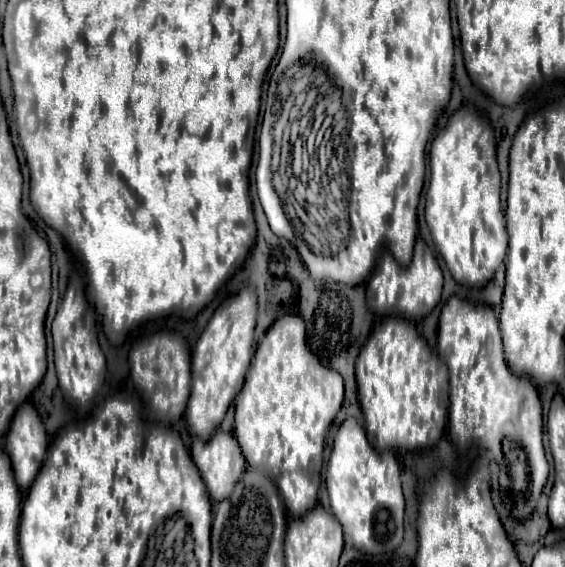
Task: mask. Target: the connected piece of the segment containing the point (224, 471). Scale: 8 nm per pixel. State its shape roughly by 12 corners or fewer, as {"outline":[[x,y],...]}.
{"outline":[[232,433],[192,441],[210,501],[232,495],[246,471]]}

